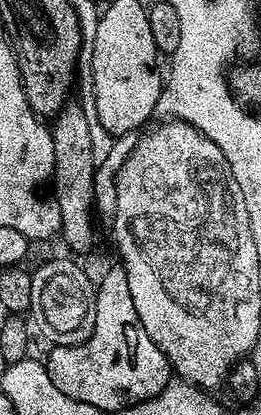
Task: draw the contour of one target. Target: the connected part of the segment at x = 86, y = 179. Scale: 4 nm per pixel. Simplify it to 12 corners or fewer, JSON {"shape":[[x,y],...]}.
{"shape":[[78,101],[50,124],[59,235],[95,243],[95,165]]}

